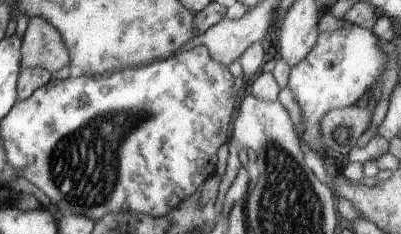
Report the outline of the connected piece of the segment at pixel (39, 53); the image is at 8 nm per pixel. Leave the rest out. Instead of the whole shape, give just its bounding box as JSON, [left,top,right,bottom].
[20,16,70,73]

